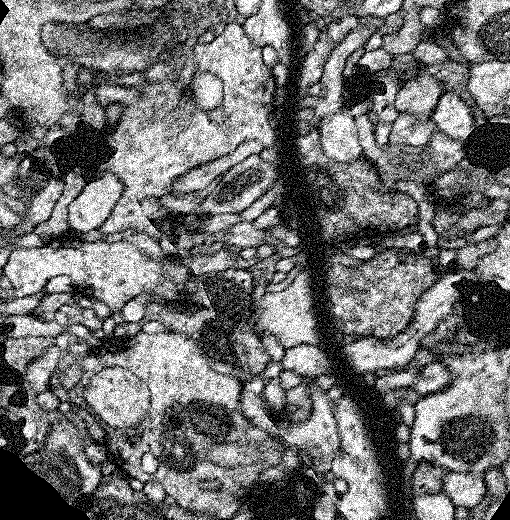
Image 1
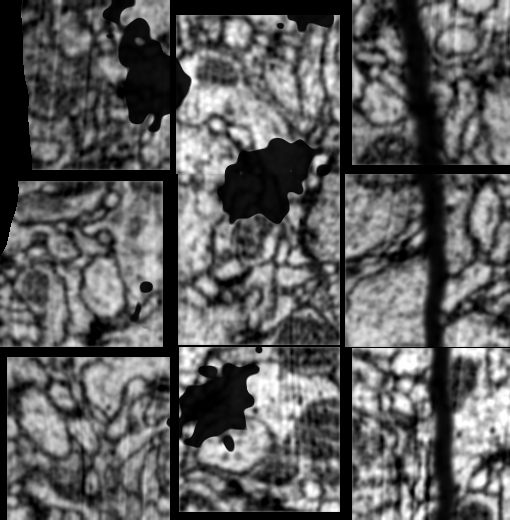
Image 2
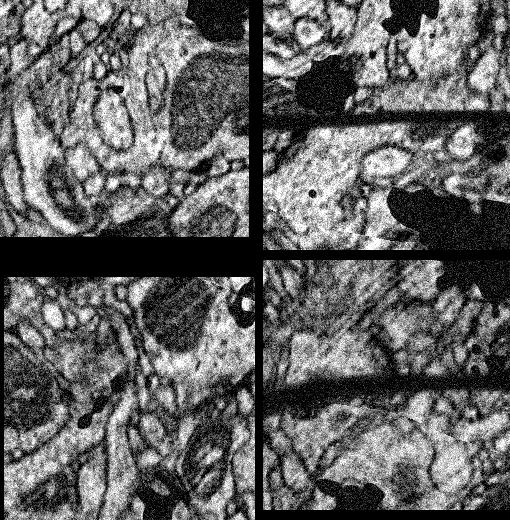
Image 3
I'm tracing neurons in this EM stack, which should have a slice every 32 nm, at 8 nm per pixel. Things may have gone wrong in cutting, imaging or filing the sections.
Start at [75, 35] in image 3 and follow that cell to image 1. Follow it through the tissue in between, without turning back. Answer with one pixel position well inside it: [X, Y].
[74, 314]

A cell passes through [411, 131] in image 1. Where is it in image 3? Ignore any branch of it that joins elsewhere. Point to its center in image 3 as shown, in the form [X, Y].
[308, 35]

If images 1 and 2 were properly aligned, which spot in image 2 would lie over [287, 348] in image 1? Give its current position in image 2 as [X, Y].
[389, 357]

